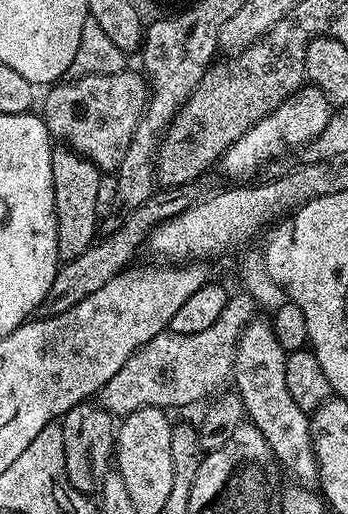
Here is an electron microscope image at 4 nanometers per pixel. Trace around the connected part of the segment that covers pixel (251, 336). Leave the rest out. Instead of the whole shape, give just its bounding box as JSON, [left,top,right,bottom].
[234,319,320,487]

